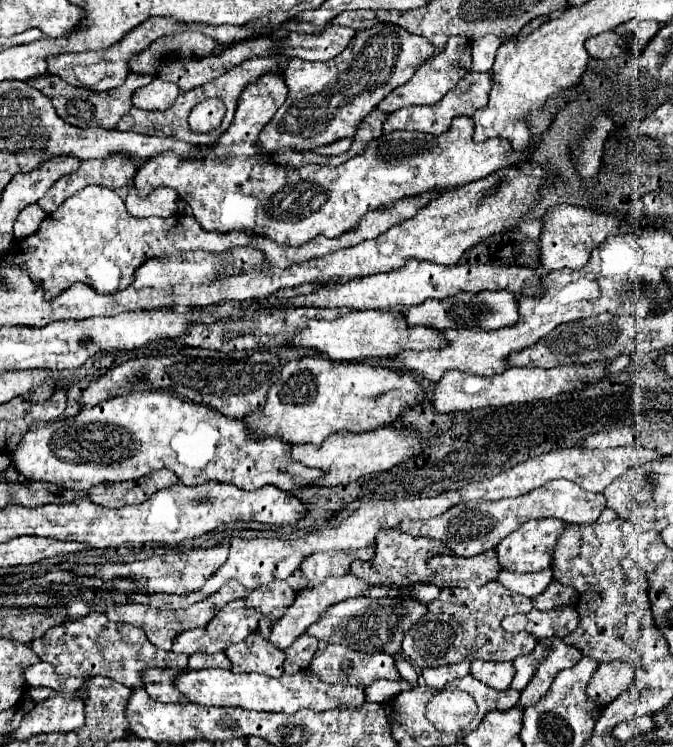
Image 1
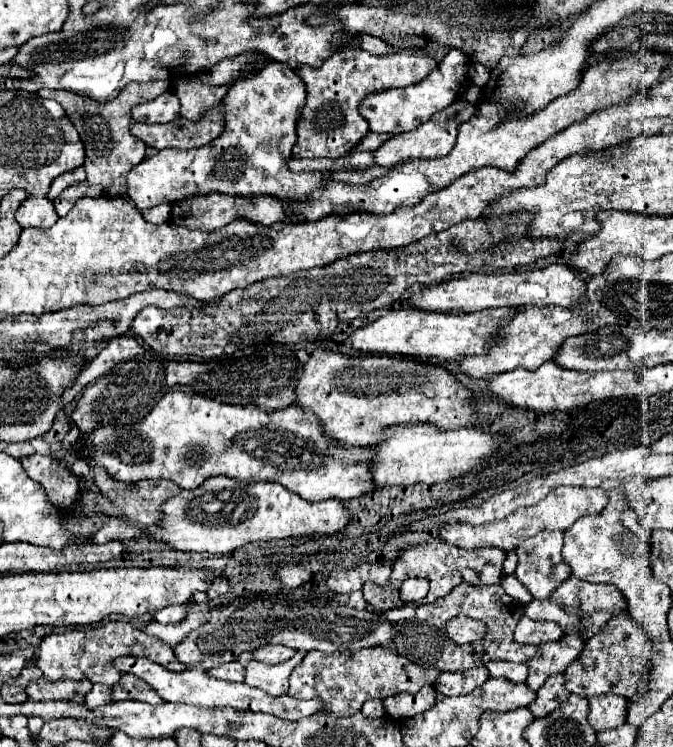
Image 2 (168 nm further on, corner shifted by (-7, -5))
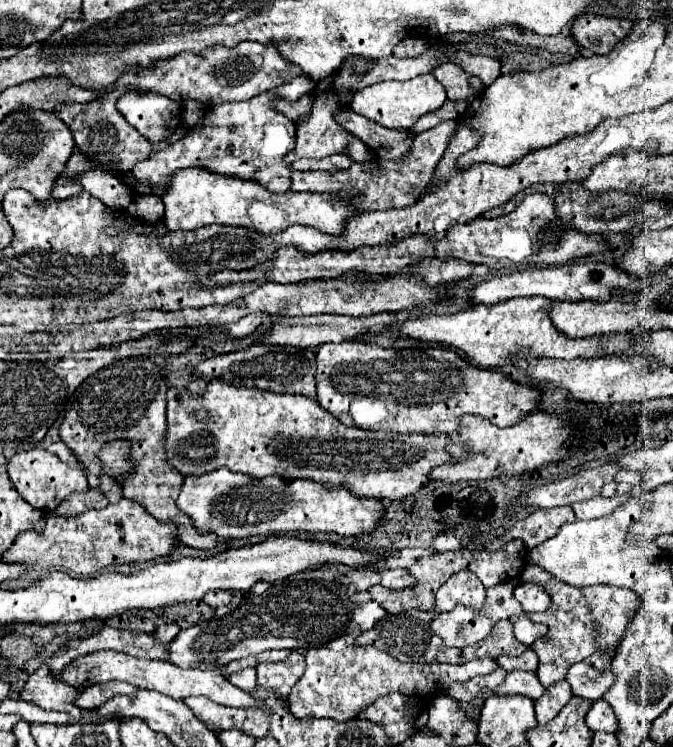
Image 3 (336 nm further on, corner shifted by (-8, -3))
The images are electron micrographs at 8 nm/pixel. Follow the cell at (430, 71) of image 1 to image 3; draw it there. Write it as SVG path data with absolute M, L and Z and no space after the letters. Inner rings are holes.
M422 75L422 77L414 77L410 81L382 81L378 85L364 87L364 89L356 91L356 95L350 103L350 109L354 109L358 115L368 117L384 127L410 129L422 115L436 111L444 101L446 101L446 91L434 79L434 75Z

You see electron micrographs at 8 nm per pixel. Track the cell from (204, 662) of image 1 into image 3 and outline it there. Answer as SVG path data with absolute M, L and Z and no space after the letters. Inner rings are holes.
M252 667L250 669L242 669L242 671L234 673L234 675L230 675L228 681L232 685L244 689L244 691L252 691L256 687L256 669L252 669Z

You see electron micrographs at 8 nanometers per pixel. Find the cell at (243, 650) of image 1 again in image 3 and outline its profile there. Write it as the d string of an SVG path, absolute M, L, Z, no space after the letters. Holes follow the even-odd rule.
M290 653L280 663L262 663L256 667L258 685L288 697L294 683L304 675L304 659L298 653Z

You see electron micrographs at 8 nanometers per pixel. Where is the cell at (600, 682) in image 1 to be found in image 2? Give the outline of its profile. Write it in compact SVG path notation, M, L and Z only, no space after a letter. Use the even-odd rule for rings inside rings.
M615 693L589 699L589 723L593 729L605 731L623 725L627 719L627 699Z

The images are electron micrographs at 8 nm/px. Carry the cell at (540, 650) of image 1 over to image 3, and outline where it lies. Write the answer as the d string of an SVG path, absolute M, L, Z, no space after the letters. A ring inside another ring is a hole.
M528 565L520 577L522 581L530 581L544 587L552 599L550 607L544 613L528 615L532 621L544 623L548 627L548 633L542 639L534 641L532 645L532 649L540 657L540 665L536 673L544 687L564 681L570 665L590 657L592 653L600 651L614 657L622 643L630 619L634 619L634 613L640 611L640 595L630 589L608 587L608 585L572 587L568 583L554 579L548 571L542 571L536 565Z

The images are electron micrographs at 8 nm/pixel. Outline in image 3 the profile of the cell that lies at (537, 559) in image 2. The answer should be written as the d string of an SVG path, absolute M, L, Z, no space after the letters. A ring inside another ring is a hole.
M520 583L514 591L514 597L518 599L518 603L522 605L524 613L538 613L538 611L546 611L550 605L550 597L548 593L534 585L534 583Z

